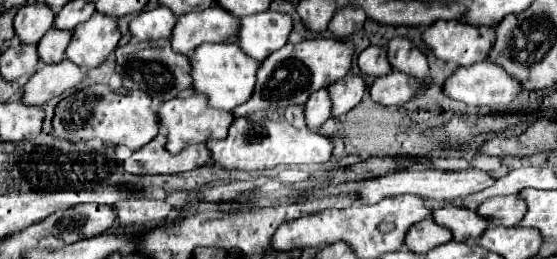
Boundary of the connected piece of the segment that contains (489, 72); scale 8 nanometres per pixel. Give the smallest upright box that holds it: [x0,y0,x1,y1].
[444,61,522,107]

